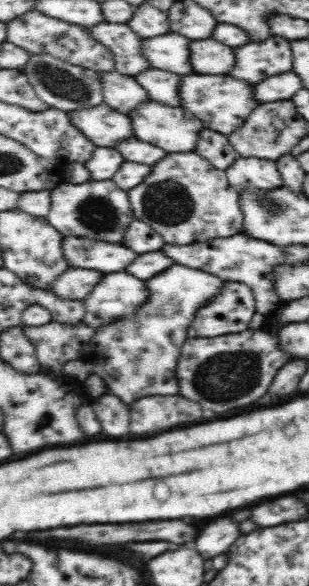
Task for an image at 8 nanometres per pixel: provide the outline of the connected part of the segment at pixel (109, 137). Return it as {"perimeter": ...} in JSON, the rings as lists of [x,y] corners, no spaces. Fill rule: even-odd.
{"perimeter":[[[106,104],[73,110],[67,115],[77,130],[97,147],[113,147],[115,143],[135,138],[128,116]]]}

